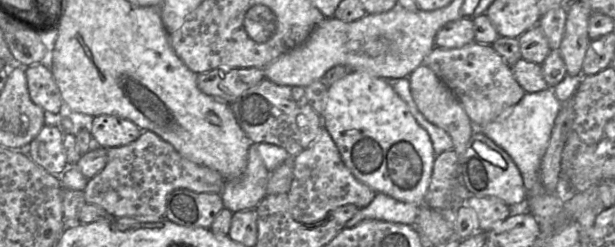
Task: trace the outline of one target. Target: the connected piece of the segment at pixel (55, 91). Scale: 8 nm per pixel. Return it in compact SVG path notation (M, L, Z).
M32 64L25 67L25 73L29 95L35 104L53 114L65 111L60 90L47 64Z

